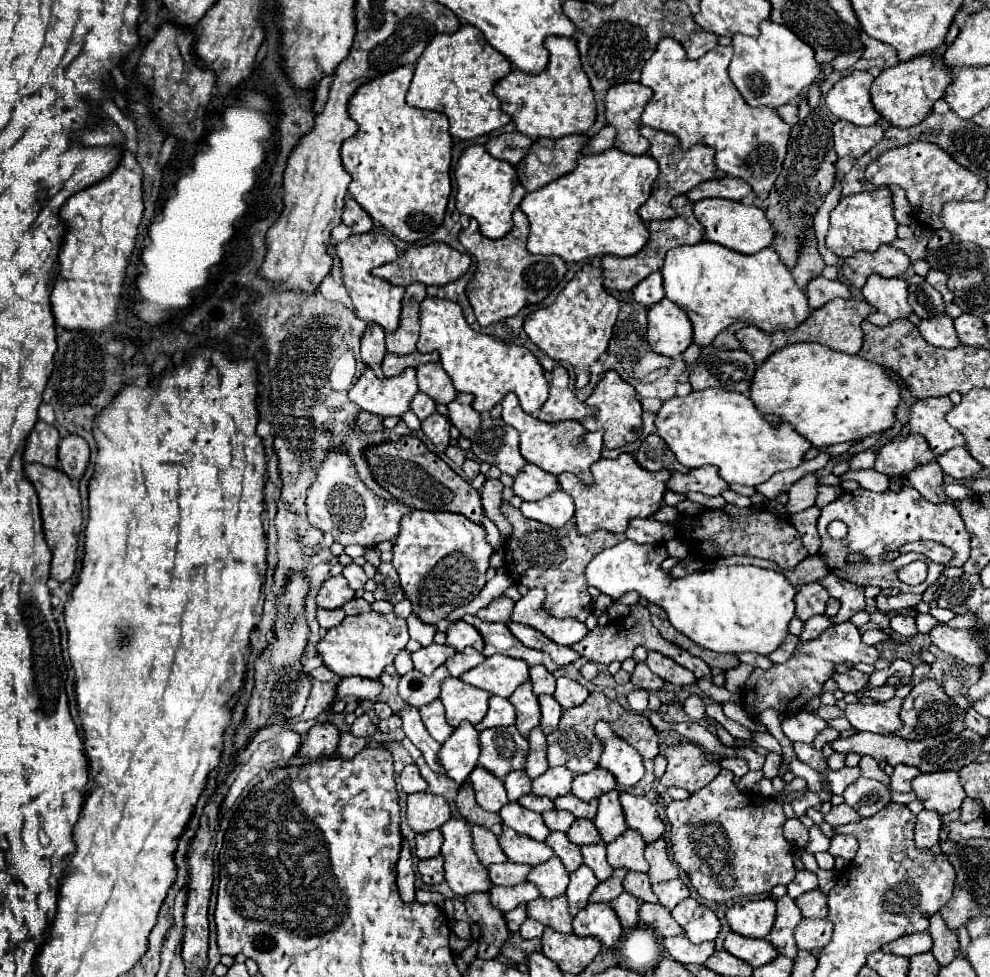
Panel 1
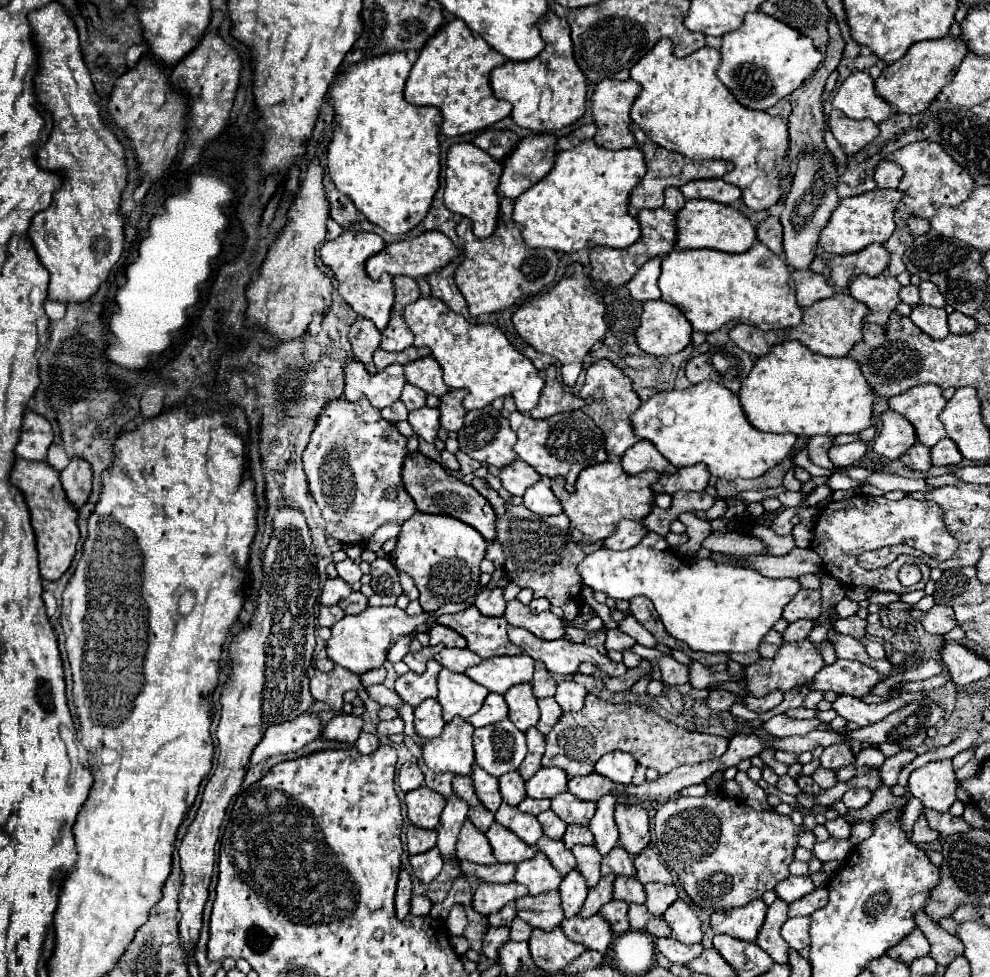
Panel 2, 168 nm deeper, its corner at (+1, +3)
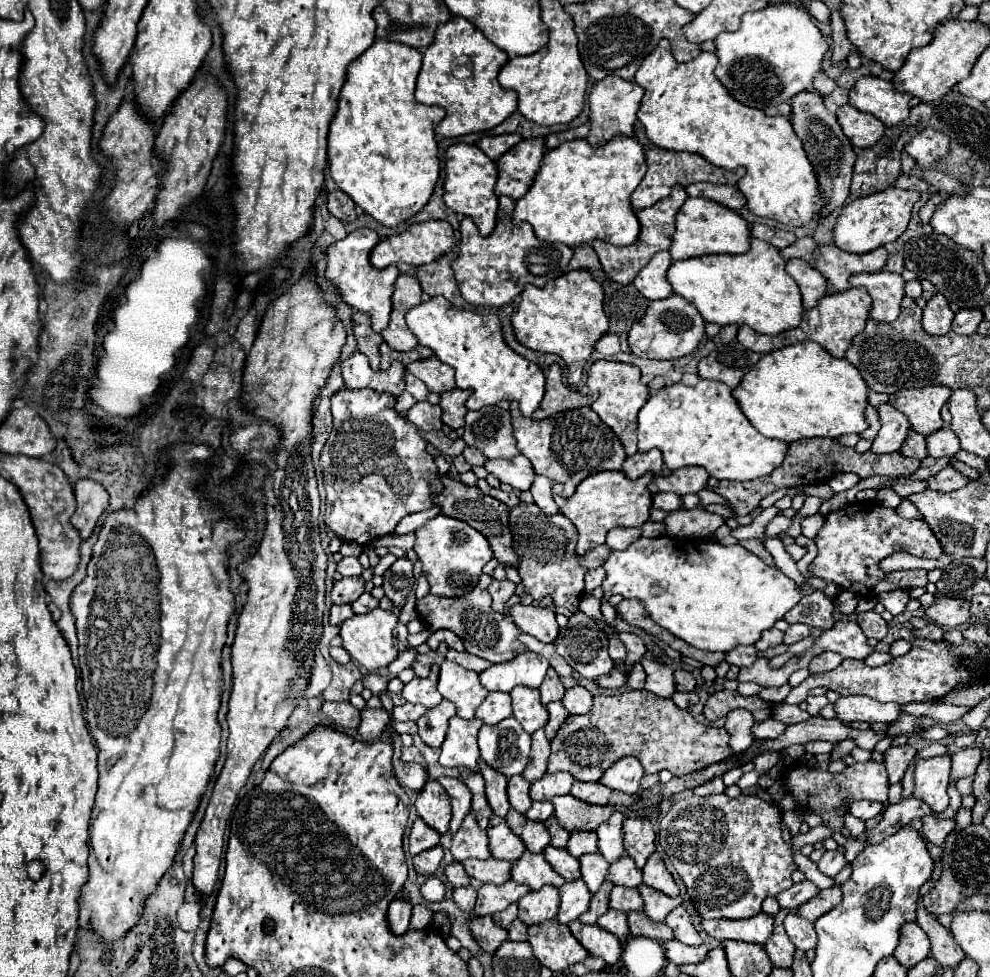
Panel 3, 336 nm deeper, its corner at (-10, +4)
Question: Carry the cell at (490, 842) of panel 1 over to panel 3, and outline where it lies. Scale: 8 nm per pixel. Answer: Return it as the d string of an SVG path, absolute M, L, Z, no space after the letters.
M468 813L464 817L462 827L456 831L456 835L452 835L450 851L456 861L464 861L470 857L474 857L474 859L488 859L490 857L488 835L484 829L478 827L472 813Z

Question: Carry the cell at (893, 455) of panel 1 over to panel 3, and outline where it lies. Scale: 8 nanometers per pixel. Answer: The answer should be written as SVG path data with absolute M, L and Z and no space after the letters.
M882 403L876 411L878 411L882 427L880 427L876 439L872 441L872 451L876 455L894 453L894 451L898 451L902 447L902 443L904 443L904 439L906 439L906 435L910 431L910 423L890 403Z

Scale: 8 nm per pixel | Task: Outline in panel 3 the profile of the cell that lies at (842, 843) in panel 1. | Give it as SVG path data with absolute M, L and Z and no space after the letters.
M826 851L824 855L822 855L822 859L818 861L818 869L826 875L826 877L830 877L830 879L834 879L844 867L846 867L846 857L844 857L844 853L840 853L840 851Z

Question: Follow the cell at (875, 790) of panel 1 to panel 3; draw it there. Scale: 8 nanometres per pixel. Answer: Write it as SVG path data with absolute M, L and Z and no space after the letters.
M854 801L852 807L850 807L850 813L862 821L868 821L876 815L880 815L884 809L882 803L876 803L876 801Z

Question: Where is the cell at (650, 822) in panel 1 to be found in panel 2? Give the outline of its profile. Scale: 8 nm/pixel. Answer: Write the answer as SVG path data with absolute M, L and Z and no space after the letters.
M617 804L615 822L619 826L619 842L629 854L639 854L651 840L649 814L637 804Z

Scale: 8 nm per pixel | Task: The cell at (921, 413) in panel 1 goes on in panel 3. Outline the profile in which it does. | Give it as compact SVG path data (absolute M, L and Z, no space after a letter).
M930 385L922 389L900 389L890 395L890 403L908 417L910 427L922 435L930 435L942 427L940 409L952 393L950 387Z

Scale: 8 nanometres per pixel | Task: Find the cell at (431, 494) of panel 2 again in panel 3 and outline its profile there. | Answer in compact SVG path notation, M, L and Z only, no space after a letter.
M448 475L442 477L442 483L444 483L444 491L440 495L432 497L432 501L442 509L442 513L448 515L448 517L460 519L460 521L468 523L470 527L474 527L476 531L480 531L488 539L490 549L492 549L494 557L498 559L498 563L518 567L520 561L518 561L518 555L512 549L512 533L510 533L510 527L508 527L508 507L504 503L484 495L478 487L472 489L472 487L460 483L460 481L452 481Z

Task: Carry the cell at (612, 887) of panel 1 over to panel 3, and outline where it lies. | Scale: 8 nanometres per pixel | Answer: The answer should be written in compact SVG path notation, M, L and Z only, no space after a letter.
M604 881L602 883L602 887L600 887L600 891L596 891L594 895L592 895L592 899L590 899L590 909L584 913L584 915L580 915L580 923L588 923L588 925L594 925L596 923L596 919L604 913L604 911L608 911L608 895L610 895L610 891L612 891L612 883L610 881Z

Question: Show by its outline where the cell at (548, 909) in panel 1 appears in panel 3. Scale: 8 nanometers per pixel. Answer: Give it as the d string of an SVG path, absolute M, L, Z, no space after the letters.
M544 885L538 891L530 891L518 901L518 917L526 925L538 925L556 917L560 905L558 889Z

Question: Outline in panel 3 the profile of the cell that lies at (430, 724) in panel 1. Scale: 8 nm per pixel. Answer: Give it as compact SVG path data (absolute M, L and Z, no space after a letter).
M442 701L440 705L432 707L426 711L424 717L418 719L418 727L420 727L420 737L428 747L440 747L444 737L446 737L446 729L448 729L448 721L450 717L456 715L456 709L450 701Z

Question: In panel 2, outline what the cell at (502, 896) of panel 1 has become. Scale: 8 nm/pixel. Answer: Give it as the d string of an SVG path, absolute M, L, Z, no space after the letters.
M481 882L479 888L475 890L475 896L473 896L473 908L479 914L489 916L493 912L499 912L507 902L519 900L519 898L523 898L527 894L529 894L527 888L517 884L517 882L509 882L509 884Z

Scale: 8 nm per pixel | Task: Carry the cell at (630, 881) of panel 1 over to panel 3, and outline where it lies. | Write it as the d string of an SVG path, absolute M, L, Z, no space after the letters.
M614 887L610 891L610 909L616 911L640 911L644 901L638 893L638 889L628 889L628 887Z

